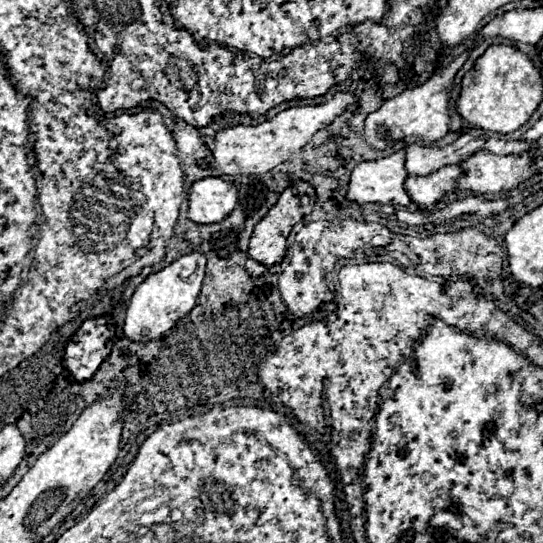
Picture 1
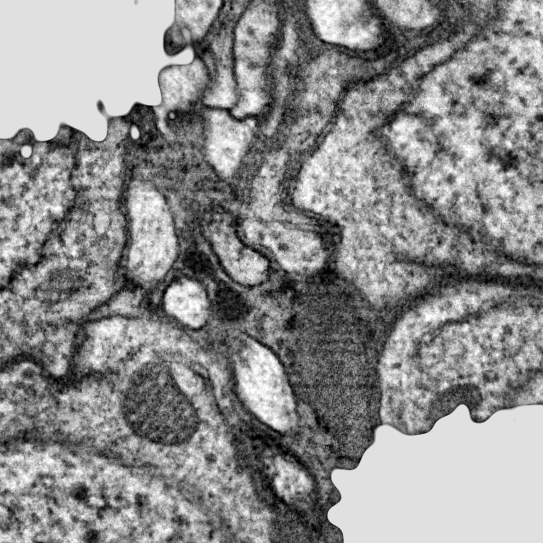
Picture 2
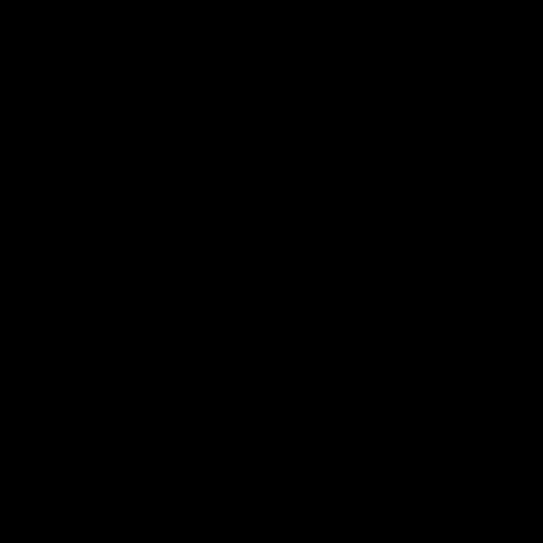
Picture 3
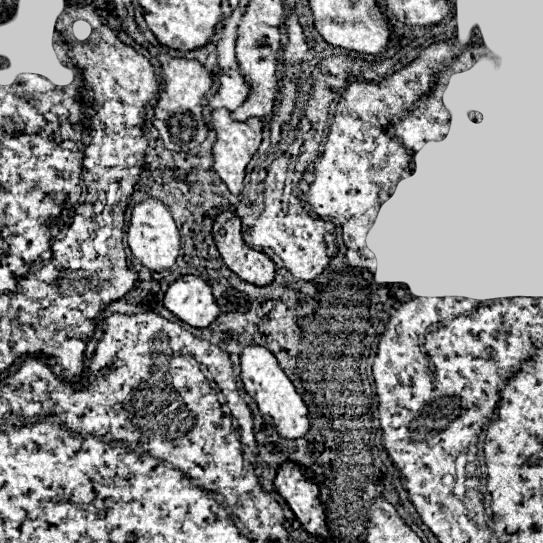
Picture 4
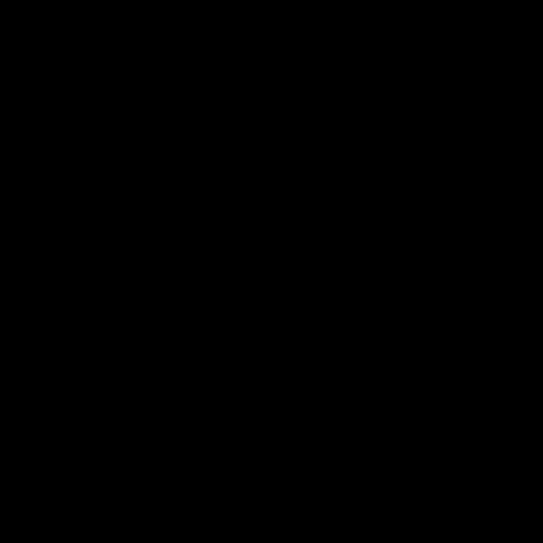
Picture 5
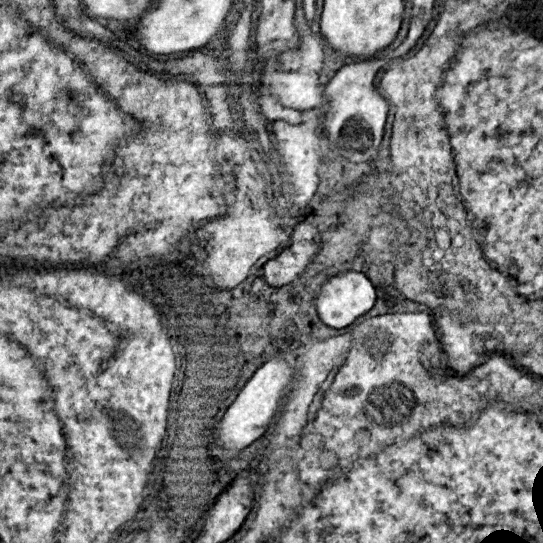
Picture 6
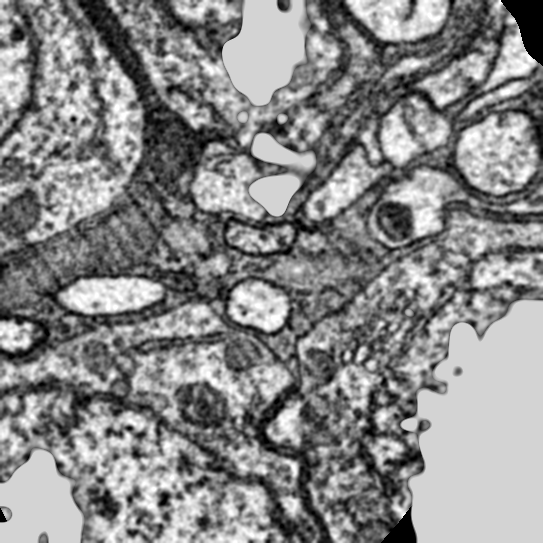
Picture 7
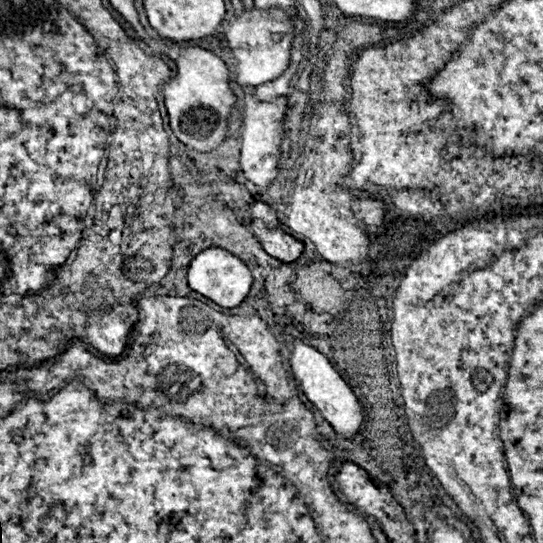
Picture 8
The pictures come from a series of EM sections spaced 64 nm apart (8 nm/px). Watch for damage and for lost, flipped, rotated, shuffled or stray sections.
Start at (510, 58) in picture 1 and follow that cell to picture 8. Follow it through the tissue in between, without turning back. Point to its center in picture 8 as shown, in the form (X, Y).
(184, 3)

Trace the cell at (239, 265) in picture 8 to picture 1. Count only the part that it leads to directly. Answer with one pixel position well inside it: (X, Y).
(211, 200)

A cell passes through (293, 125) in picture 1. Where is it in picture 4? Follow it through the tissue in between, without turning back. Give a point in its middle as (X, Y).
(154, 240)

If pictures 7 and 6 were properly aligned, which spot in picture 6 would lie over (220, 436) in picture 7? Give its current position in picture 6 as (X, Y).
(426, 406)

